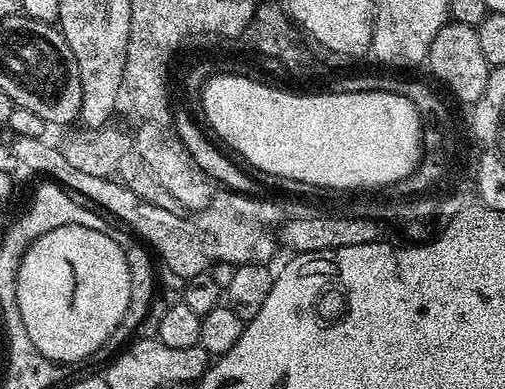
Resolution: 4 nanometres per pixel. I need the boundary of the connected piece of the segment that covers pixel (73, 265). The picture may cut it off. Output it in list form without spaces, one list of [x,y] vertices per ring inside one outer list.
[[[82,225],[50,229],[30,244],[18,265],[16,300],[22,325],[26,325],[30,341],[34,341],[34,349],[50,361],[75,365],[90,358],[96,350],[99,352],[104,342],[111,339],[114,329],[118,329],[126,305],[130,305],[130,269],[126,253],[122,243],[106,232],[98,227],[86,229]]]

